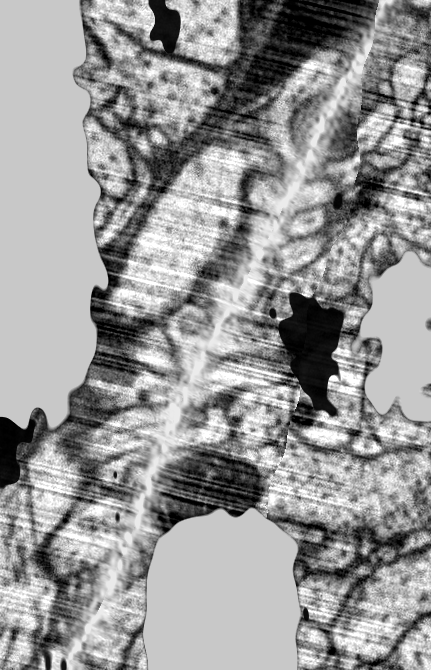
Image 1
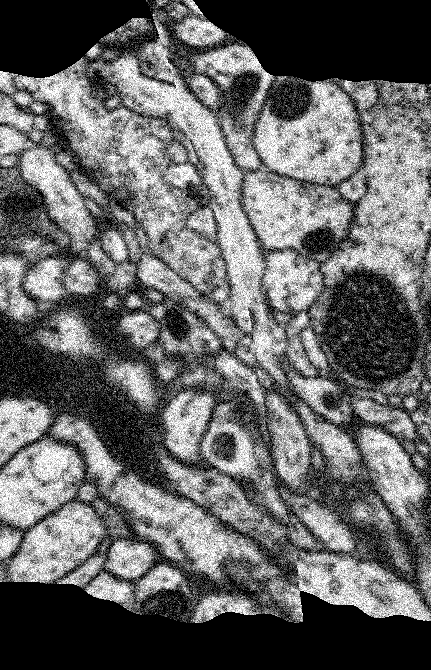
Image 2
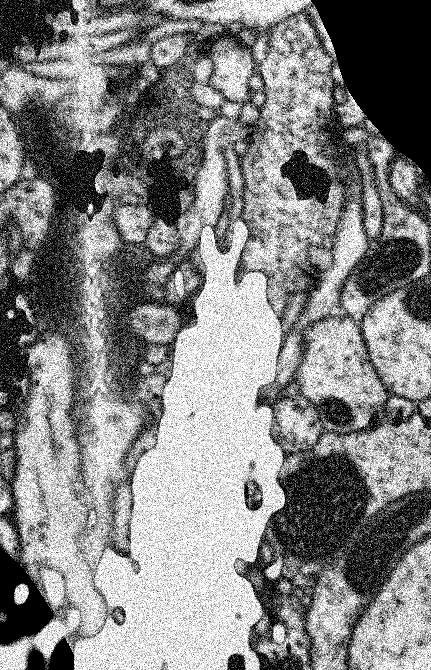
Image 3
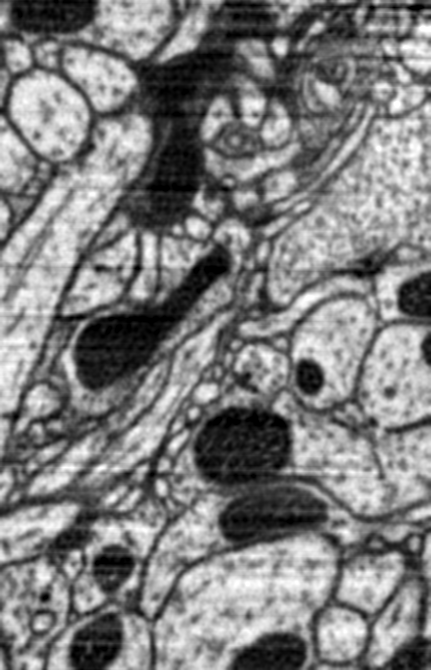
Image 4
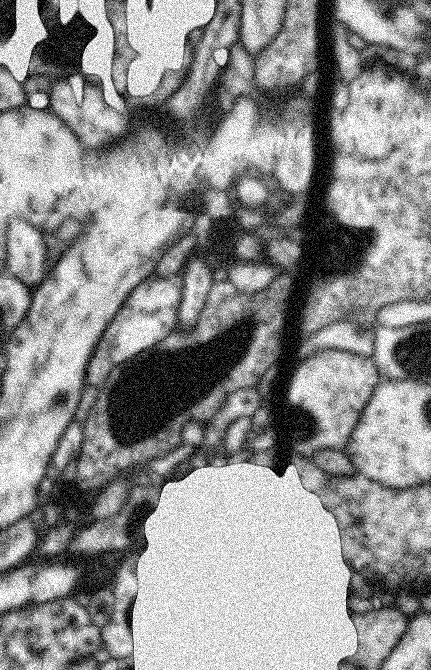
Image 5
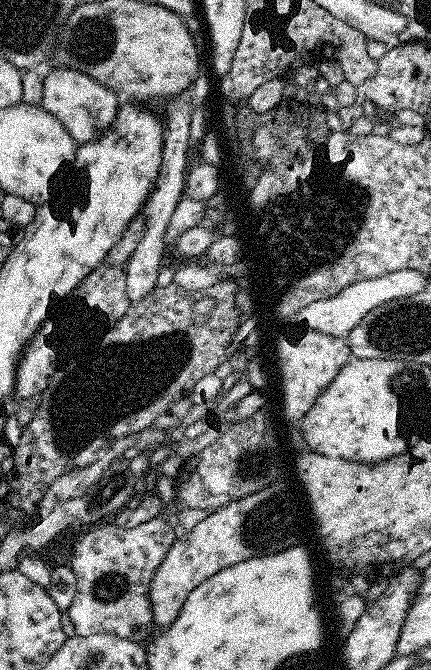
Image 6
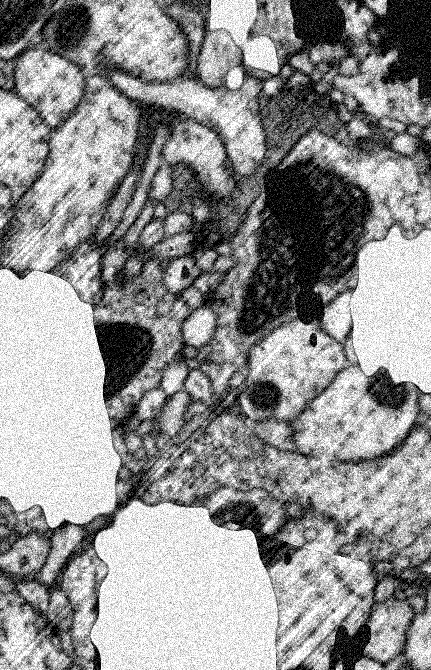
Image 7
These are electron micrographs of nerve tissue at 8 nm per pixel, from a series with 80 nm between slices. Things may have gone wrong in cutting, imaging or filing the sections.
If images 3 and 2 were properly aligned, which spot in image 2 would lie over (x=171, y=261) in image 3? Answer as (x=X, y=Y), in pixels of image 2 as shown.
(x=93, y=287)

